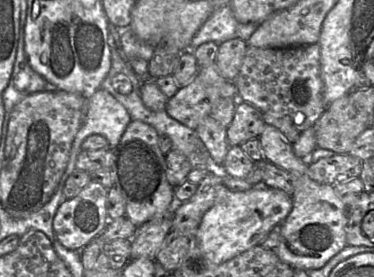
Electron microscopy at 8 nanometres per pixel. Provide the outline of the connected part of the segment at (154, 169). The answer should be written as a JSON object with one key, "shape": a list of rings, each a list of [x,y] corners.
{"shape":[[[132,120],[123,133],[119,144],[113,149],[111,175],[113,187],[121,194],[125,203],[125,216],[137,227],[156,218],[171,214],[176,202],[174,187],[166,176],[166,156],[161,152],[157,131],[147,123]]]}

